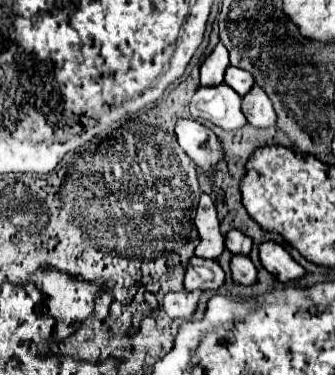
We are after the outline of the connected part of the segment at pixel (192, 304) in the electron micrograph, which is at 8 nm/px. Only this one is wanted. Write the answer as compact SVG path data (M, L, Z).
M170 291L164 295L164 311L172 319L190 319L196 311L200 291Z

